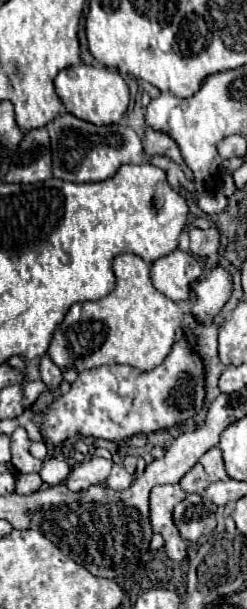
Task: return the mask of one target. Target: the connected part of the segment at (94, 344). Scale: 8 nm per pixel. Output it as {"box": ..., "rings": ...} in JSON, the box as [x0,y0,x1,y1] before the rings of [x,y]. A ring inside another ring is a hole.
{"box":[48,254,184,372],"rings":[[[120,254],[114,258],[112,270],[116,288],[100,300],[74,304],[52,336],[48,356],[62,372],[70,368],[84,372],[102,364],[128,364],[150,372],[162,364],[174,344],[184,310],[152,286],[150,266],[134,254]]]}

